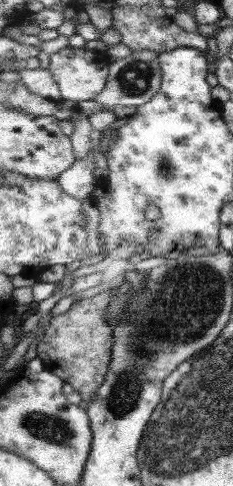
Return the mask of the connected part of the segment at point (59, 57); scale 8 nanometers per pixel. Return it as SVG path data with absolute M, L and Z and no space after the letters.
M68 45L66 48L51 54L48 71L59 85L61 97L76 103L78 101L95 100L106 88L110 76L110 64L110 60L104 53Z

